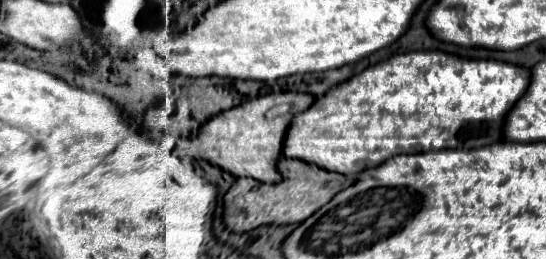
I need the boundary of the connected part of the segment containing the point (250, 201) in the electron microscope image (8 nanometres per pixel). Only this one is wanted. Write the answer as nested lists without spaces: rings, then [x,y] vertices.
[[[284,157],[278,161],[278,169],[286,177],[278,185],[262,185],[250,193],[246,193],[240,199],[230,199],[230,193],[228,193],[224,221],[230,231],[250,231],[250,229],[256,229],[256,227],[268,225],[268,223],[278,223],[278,225],[302,223],[304,219],[308,219],[308,215],[314,215],[314,211],[324,207],[324,203],[328,203],[328,199],[332,199],[332,195],[336,195],[338,191],[342,191],[348,185],[356,183],[354,175],[348,181],[342,173],[324,171],[316,165],[308,165],[306,161],[302,163],[302,159]]]

